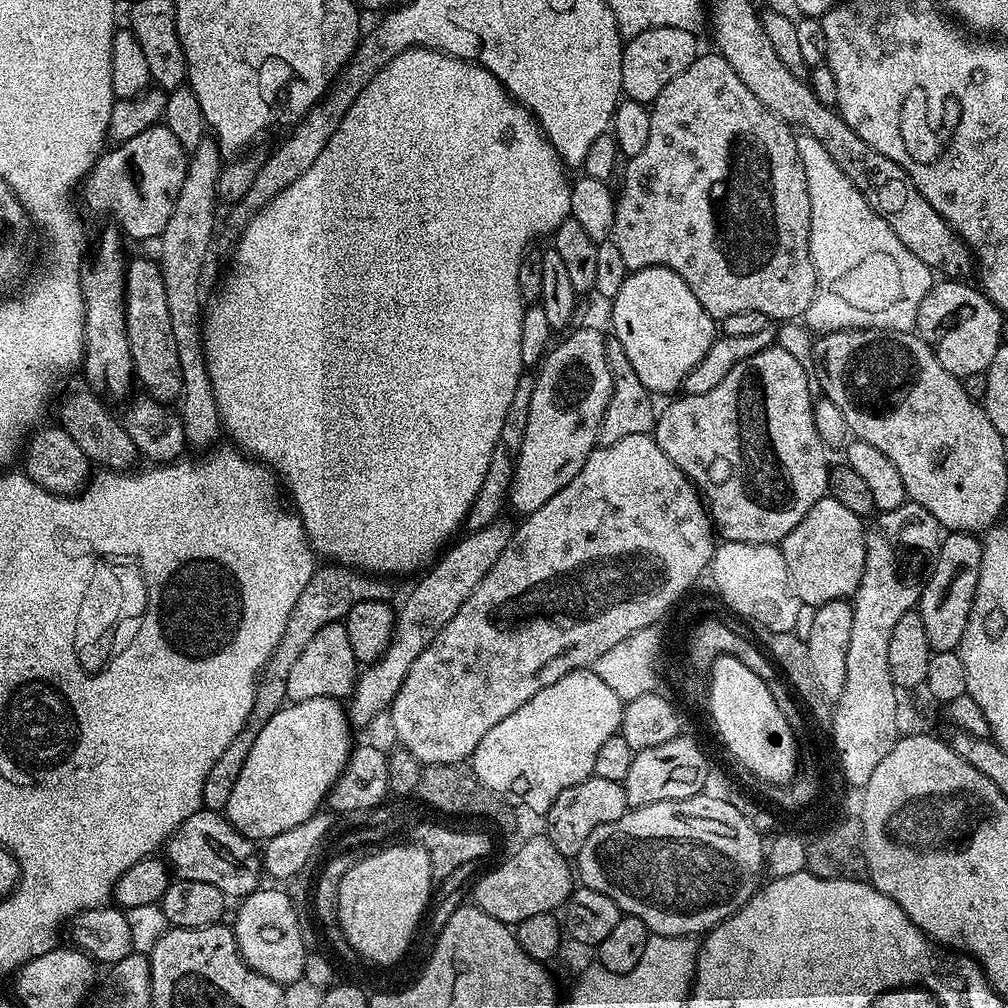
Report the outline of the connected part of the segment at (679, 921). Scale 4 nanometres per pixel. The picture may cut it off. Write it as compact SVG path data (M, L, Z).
M701 794L632 808L624 812L618 822L598 826L598 830L582 842L582 850L574 858L574 868L583 887L606 894L610 902L620 907L623 915L642 918L649 933L695 937L696 932L711 932L756 893L761 883L765 851L761 833L730 801Z

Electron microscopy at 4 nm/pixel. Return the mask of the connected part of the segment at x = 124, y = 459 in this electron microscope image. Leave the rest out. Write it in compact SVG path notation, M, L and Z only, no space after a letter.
M82 380L69 384L66 392L59 397L59 425L82 447L91 463L115 472L131 471L139 459L139 452L133 439L126 432L123 423L106 408L107 403Z

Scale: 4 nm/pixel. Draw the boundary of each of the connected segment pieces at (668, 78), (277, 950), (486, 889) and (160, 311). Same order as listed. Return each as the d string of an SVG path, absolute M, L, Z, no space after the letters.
M648 28L637 36L631 37L623 45L620 63L620 90L627 99L645 106L662 94L662 90L698 55L697 37L686 30L677 28Z
M261 887L239 901L234 931L240 957L258 974L287 986L301 979L306 948L300 924L296 921L298 908L284 890L276 888Z
M547 835L532 836L528 841L521 843L516 853L512 854L508 862L500 866L496 875L486 876L483 883L474 886L474 903L486 914L498 918L503 924L514 926L522 922L522 918L531 918L533 914L546 914L563 909L568 900L568 895L574 887L574 868L569 857L558 854L549 842Z
M132 260L126 264L124 274L124 305L126 306L126 334L130 338L130 358L132 371L145 393L159 400L161 404L171 405L179 401L182 390L182 362L178 362L178 346L172 333L170 310L166 306L166 286L162 282L159 263L152 260Z

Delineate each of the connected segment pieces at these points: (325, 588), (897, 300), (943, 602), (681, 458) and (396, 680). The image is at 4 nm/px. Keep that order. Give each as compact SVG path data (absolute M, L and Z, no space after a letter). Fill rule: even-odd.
M326 564L319 567L311 576L306 589L302 590L298 601L294 604L294 609L291 610L286 630L283 631L274 654L269 658L263 671L259 673L250 718L242 730L234 736L234 741L223 750L221 757L214 762L213 769L206 774L202 806L207 811L221 813L227 809L230 793L238 780L238 775L242 772L242 765L250 754L250 748L254 746L254 741L266 722L284 707L287 701L286 681L290 676L290 670L293 669L294 663L298 662L299 655L305 650L310 639L314 638L314 634L328 624L343 621L350 609L359 601L391 601L394 592L391 584L387 577L363 573L349 565Z
M800 134L796 136L796 145L800 155L800 165L806 174L806 186L810 194L810 254L816 267L816 293L810 302L810 306L804 311L803 323L816 334L837 332L843 328L882 328L885 332L911 333L916 326L918 306L922 304L922 298L926 298L926 294L934 283L934 277L932 277L934 276L933 269L928 268L922 261L919 261L902 244L901 239L894 234L894 230L887 225L886 221L870 207L866 202L866 198L862 198L862 194L858 194L854 182L850 182L850 178L846 178L846 174L842 174L842 170L838 170L834 158L830 158L830 154L826 154L826 146L822 146L822 142L818 142L818 138Z
M949 531L940 541L940 557L920 595L918 611L922 626L926 626L926 642L933 652L957 651L962 642L962 633L970 618L974 602L974 590L978 586L978 570L982 562L982 544L971 532Z
M773 346L738 362L734 370L730 370L730 374L726 374L726 378L722 378L722 382L714 386L714 390L706 390L706 394L697 396L684 394L681 397L681 400L674 401L665 412L661 411L657 415L654 439L666 454L666 458L670 458L670 462L674 462L674 466L678 466L678 470L682 470L682 474L688 476L692 485L696 487L696 491L700 493L708 515L712 518L715 535L721 541L779 545L780 541L786 538L786 534L790 534L790 530L794 530L794 526L798 526L798 522L806 518L810 506L814 506L814 502L821 500L829 491L830 463L828 464L828 456L824 453L824 440L820 437L819 430L816 429L816 416L812 413L814 394L807 388L807 376L801 363L786 350Z
M502 522L492 523L476 532L469 531L447 547L439 559L423 573L425 576L413 586L412 593L401 602L400 608L398 604L396 629L392 632L387 650L376 663L367 665L356 677L356 686L350 697L352 705L349 703L346 708L348 719L353 725L368 724L383 708L384 711L391 709L392 699L398 694L406 674L410 674L410 666L414 666L418 654L430 646L442 626L446 626L446 622L458 614L462 602L474 594L478 582L482 582L490 566L498 562L498 554L506 550L512 534L513 529L507 528Z

